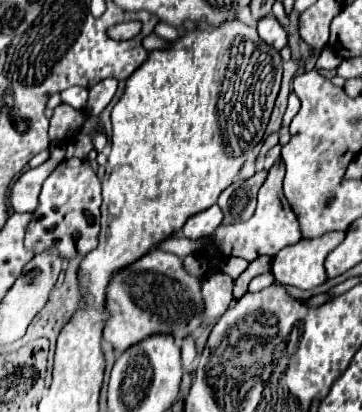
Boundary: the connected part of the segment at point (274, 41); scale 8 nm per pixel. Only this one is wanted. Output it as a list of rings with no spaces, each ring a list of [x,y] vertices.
[[[266,16],[258,22],[258,34],[260,38],[270,44],[274,50],[282,50],[286,46],[286,30],[280,26],[280,22],[274,16]]]

